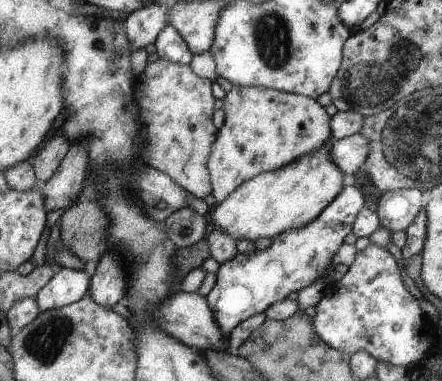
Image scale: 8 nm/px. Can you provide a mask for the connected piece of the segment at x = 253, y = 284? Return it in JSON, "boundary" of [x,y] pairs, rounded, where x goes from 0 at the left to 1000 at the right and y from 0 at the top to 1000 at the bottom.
{"boundary":[[[787,475],[753,530],[701,588],[647,601],[620,617],[604,651],[534,661],[523,680],[498,690],[486,717],[484,751],[466,774],[495,871],[502,869],[516,892],[520,869],[543,843],[579,822],[595,822],[618,793],[647,782],[656,766],[672,766],[729,724],[778,619],[787,614],[796,583],[803,583],[819,535],[824,525],[814,499]]]}

